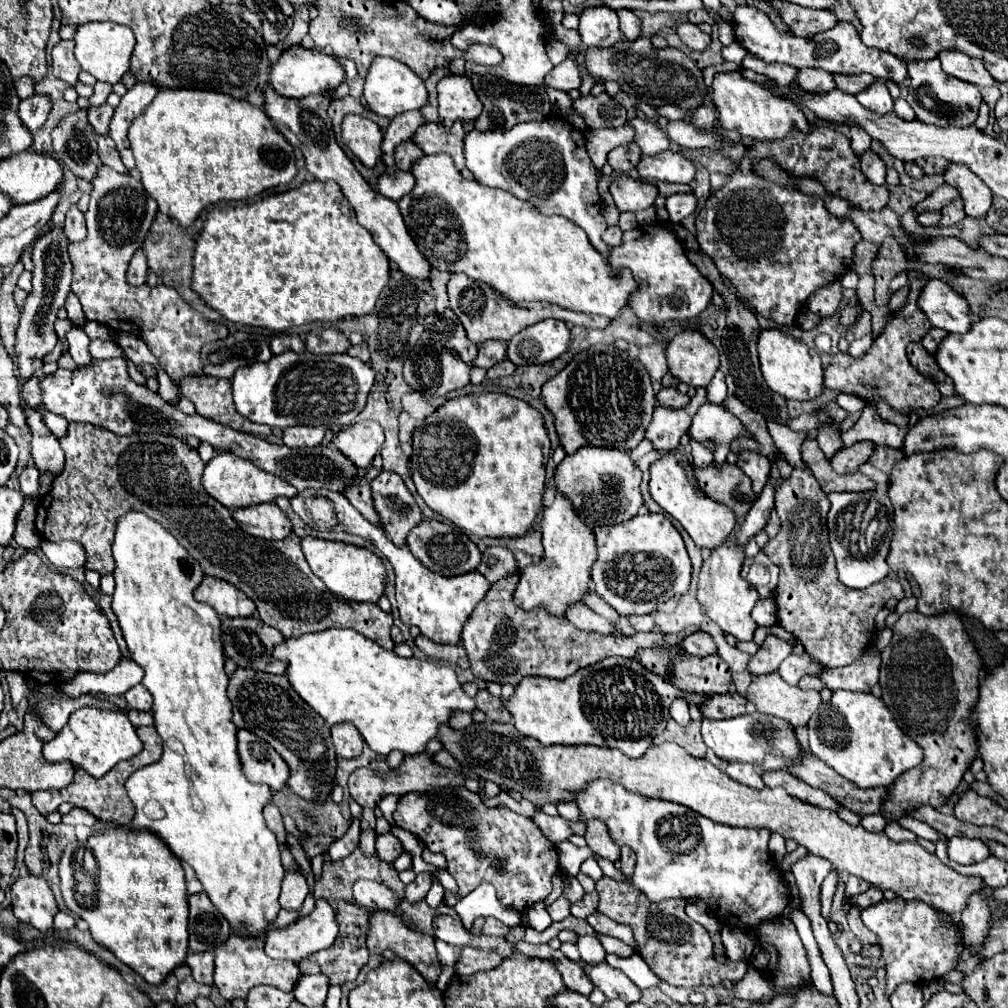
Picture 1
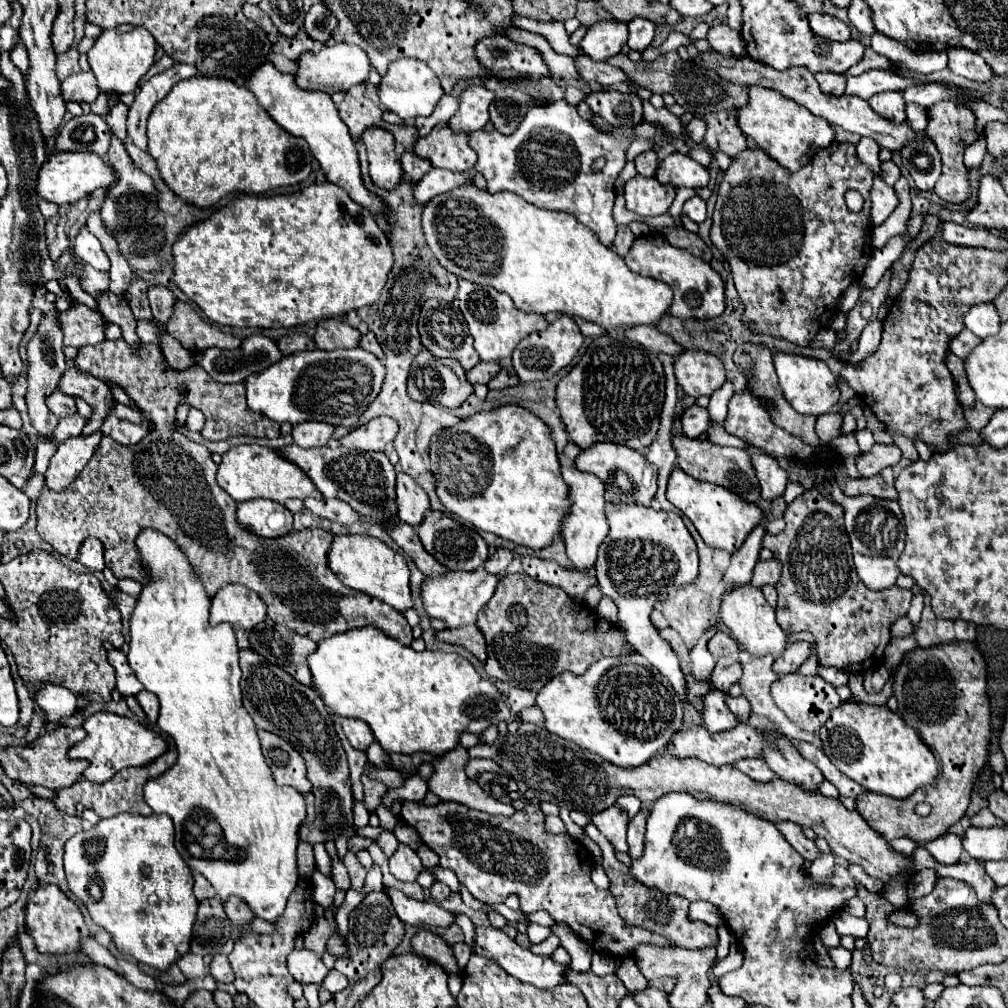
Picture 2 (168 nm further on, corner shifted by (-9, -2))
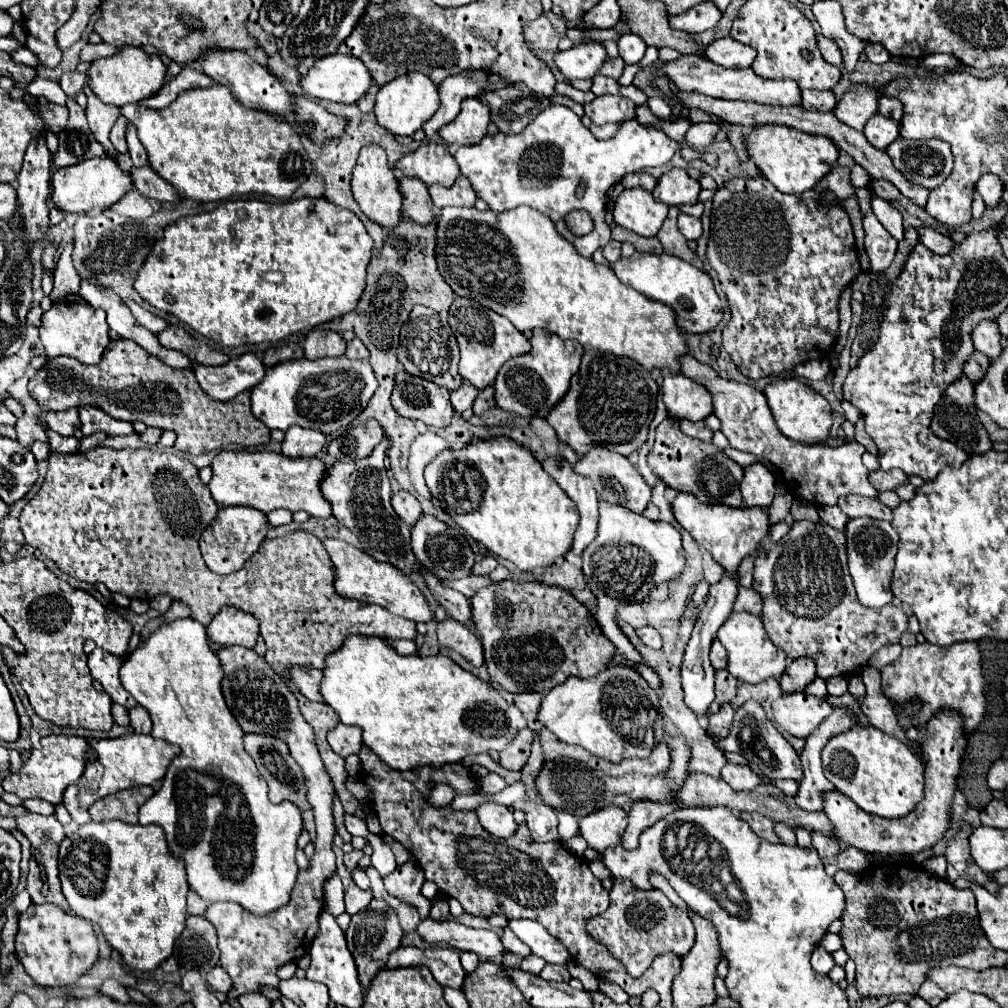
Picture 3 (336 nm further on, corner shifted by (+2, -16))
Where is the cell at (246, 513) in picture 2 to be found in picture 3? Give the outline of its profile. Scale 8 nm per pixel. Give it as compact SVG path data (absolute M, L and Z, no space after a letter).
M221 508L217 514L217 520L213 520L213 526L209 526L201 536L201 552L205 558L205 564L215 574L233 574L237 572L263 544L267 538L269 522L263 512L257 512L255 508Z

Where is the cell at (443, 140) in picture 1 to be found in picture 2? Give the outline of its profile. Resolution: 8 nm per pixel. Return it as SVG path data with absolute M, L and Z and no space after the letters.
M448 124L436 126L432 134L418 138L414 154L430 160L434 168L448 170L472 170L476 164L476 152L468 148L468 134L452 132Z

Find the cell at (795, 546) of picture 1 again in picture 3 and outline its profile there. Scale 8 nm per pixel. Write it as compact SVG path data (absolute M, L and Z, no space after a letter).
M799 520L793 522L787 540L775 544L773 550L759 550L755 556L755 580L753 590L763 598L763 624L771 642L781 648L789 660L807 656L815 662L817 676L827 680L831 676L855 676L861 668L867 666L871 656L885 644L899 642L901 634L909 630L907 614L901 608L887 604L879 610L865 608L853 590L853 582L847 570L847 552L845 552L845 534L837 528L831 528L823 522Z

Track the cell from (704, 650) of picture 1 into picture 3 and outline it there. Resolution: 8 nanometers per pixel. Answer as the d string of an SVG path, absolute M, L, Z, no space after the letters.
M713 640L709 660L711 660L711 664L713 664L713 668L715 668L715 670L719 670L719 668L725 668L725 666L727 666L725 656L727 656L727 652L725 652L725 648L721 646L721 642L719 642L719 640Z

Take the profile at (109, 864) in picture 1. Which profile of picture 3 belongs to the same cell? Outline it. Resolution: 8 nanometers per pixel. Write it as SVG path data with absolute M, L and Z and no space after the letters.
M121 820L89 822L79 826L71 838L61 842L59 880L71 910L89 922L95 922L109 946L121 954L123 962L131 970L151 972L173 954L173 944L177 936L181 936L187 920L185 898L189 886L185 880L185 868L181 868L181 864L169 856L165 832L161 828L141 824L131 826Z

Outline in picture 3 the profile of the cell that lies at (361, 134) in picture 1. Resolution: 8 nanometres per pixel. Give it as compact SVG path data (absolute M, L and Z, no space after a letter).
M369 144L369 146L361 148L359 158L357 158L357 166L353 170L351 190L353 190L353 196L355 196L361 212L369 220L373 220L385 228L391 228L401 218L401 194L397 190L397 178L395 178L393 170L389 168L387 154L381 146Z

